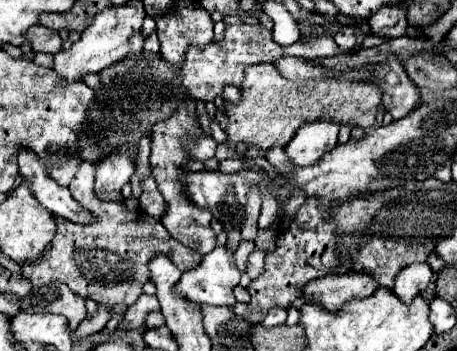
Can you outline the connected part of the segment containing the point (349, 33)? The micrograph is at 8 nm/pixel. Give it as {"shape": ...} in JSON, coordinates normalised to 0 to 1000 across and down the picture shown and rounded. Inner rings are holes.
{"shape":[[[753,74],[735,103],[731,103],[740,137],[748,148],[766,148],[775,137],[775,120],[779,120],[779,103],[775,103],[775,80],[770,74]]]}

